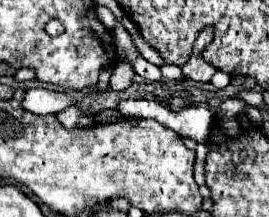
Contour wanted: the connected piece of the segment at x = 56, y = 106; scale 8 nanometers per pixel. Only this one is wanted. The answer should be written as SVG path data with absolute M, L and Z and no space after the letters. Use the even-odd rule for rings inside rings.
M29 89L21 101L21 107L35 115L55 115L71 105L71 97L67 93L47 91L47 89Z

